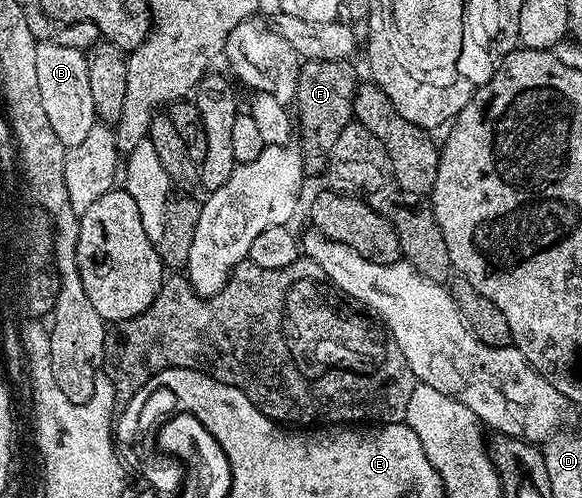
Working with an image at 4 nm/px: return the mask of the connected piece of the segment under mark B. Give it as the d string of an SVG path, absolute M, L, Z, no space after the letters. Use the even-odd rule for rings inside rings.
M37 43L36 64L38 68L38 89L42 92L42 105L46 108L46 117L54 133L58 133L58 141L62 141L65 148L82 145L86 133L97 123L94 109L94 96L90 94L90 73L88 72L88 56L78 49L66 49L66 45L53 43Z

